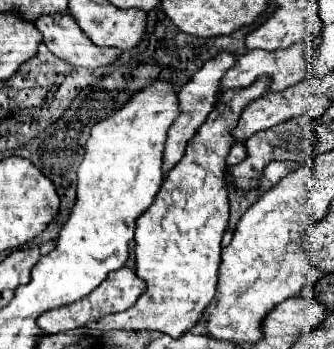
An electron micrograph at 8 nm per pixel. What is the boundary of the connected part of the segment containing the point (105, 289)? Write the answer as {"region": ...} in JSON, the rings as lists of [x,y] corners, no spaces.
{"region":[[[122,267],[118,271],[112,271],[90,295],[86,295],[78,303],[72,303],[72,305],[66,305],[66,307],[58,307],[54,311],[46,311],[46,315],[40,315],[38,317],[38,327],[42,331],[46,331],[46,333],[64,333],[64,331],[70,331],[70,329],[84,327],[88,323],[96,323],[104,315],[126,311],[128,307],[132,307],[136,303],[136,299],[144,291],[146,291],[146,283],[134,273],[134,269]]]}

